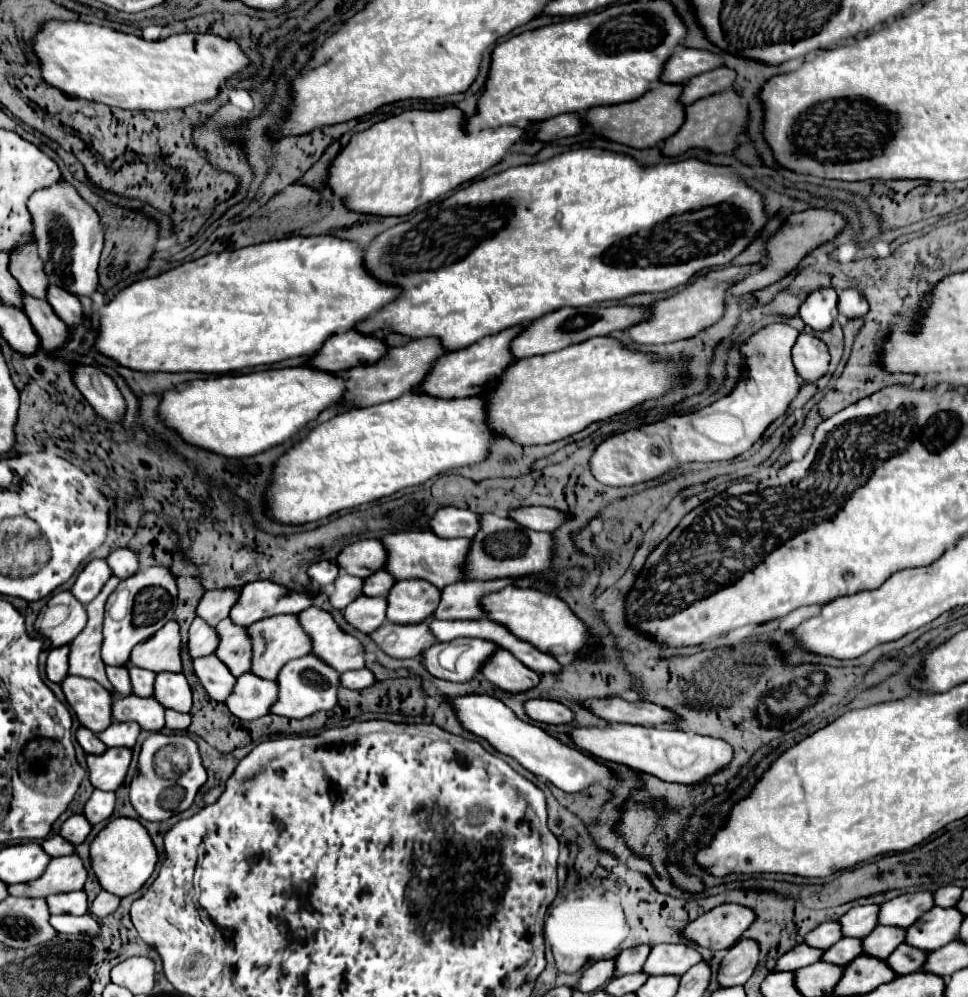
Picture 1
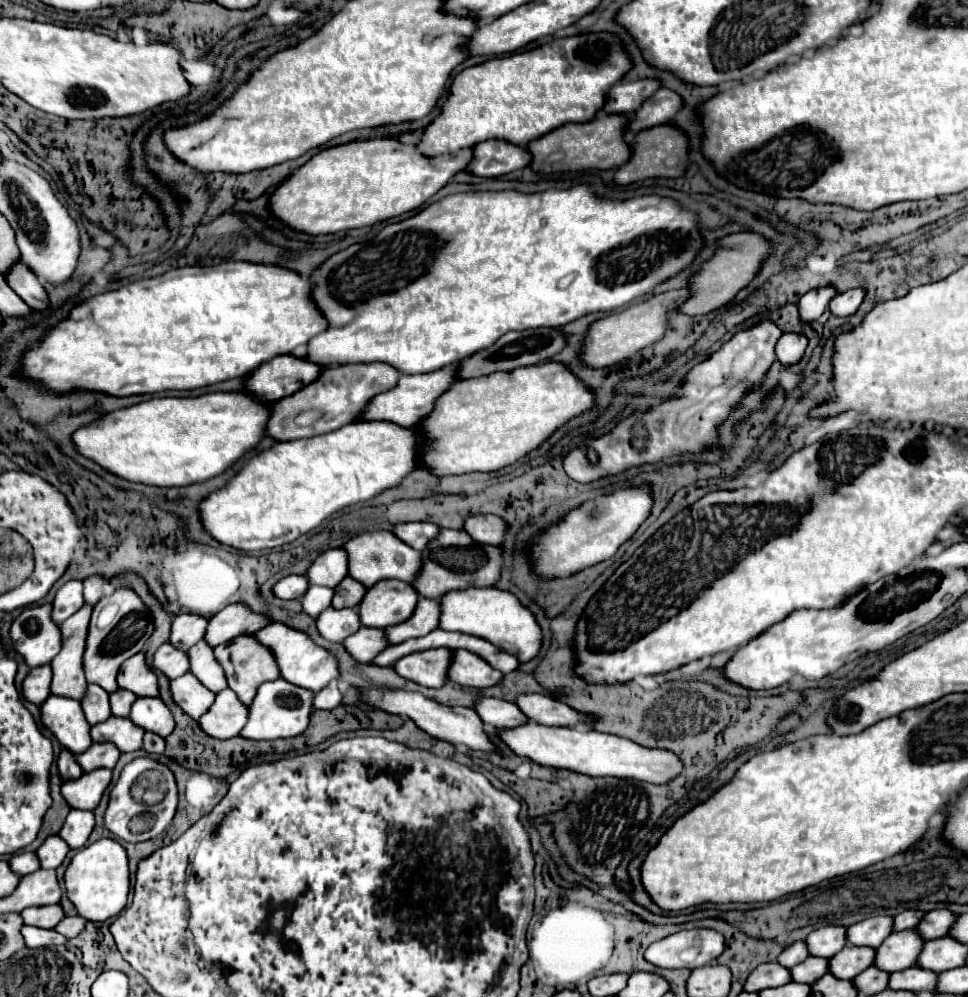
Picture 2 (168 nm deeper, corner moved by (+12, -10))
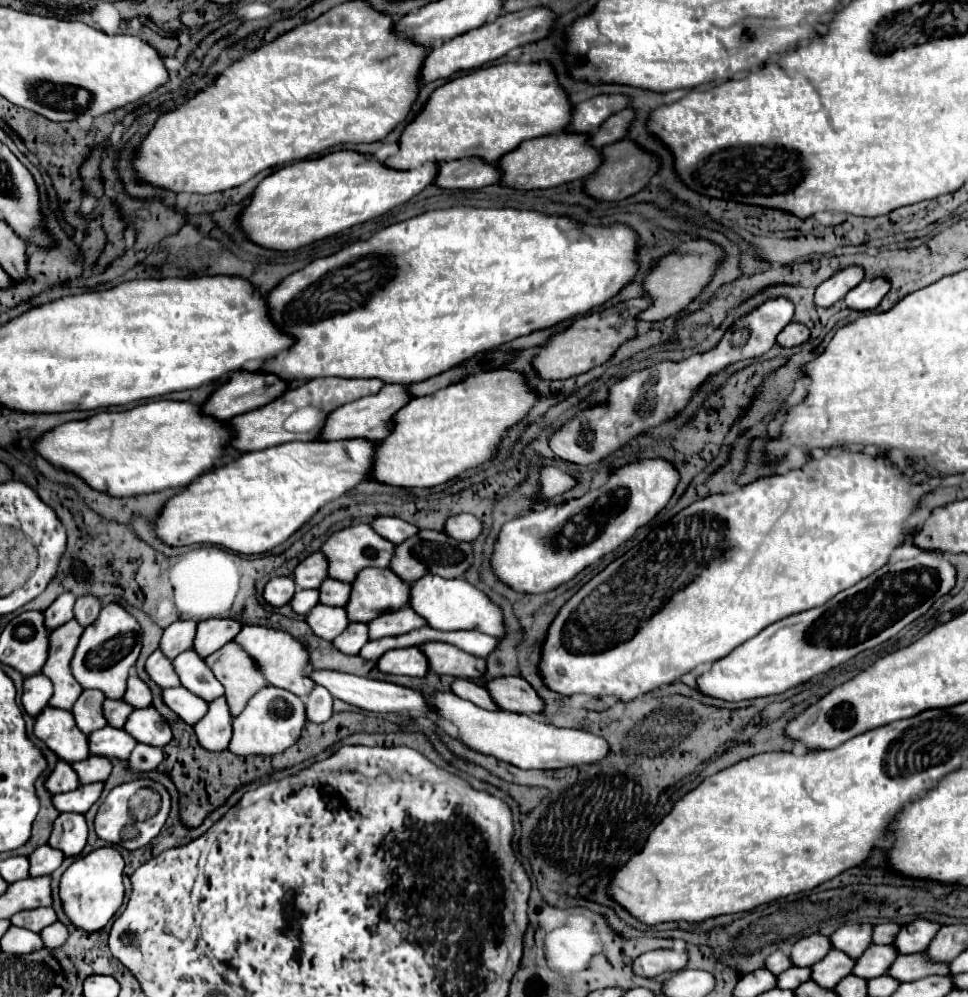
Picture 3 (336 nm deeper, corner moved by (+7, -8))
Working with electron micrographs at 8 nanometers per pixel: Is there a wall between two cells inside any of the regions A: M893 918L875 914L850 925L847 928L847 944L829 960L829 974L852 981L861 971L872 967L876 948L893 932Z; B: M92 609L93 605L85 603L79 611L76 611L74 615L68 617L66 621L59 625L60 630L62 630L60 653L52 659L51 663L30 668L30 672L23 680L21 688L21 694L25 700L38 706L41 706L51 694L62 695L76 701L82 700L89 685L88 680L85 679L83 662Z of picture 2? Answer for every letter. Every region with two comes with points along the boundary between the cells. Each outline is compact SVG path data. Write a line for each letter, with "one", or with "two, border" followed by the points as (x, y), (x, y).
A: two, border (847, 944), (866, 945), (875, 948)
B: two, border (49, 663), (52, 674), (50, 681), (51, 693)

